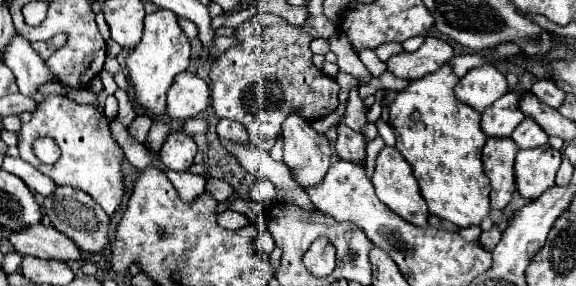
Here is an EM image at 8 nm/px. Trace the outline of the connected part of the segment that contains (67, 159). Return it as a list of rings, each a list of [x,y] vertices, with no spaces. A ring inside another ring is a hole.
[[[51,94],[51,96],[45,96],[45,100],[33,112],[31,122],[23,124],[17,136],[19,136],[21,158],[33,164],[35,168],[39,168],[51,180],[55,180],[55,184],[73,186],[77,190],[87,192],[107,214],[113,214],[121,206],[121,198],[125,192],[123,172],[121,172],[123,150],[115,146],[117,142],[109,132],[109,118],[103,112],[97,112],[93,106],[77,104],[65,96]],[[41,136],[53,138],[61,148],[61,158],[53,166],[43,164],[33,154],[33,140]],[[103,142],[111,142],[111,150],[107,150]]]

